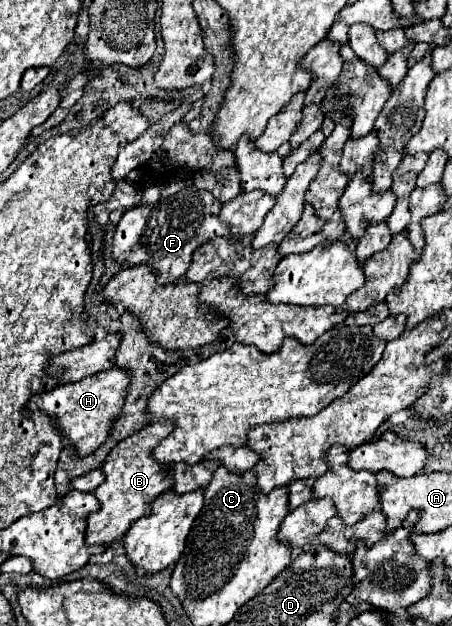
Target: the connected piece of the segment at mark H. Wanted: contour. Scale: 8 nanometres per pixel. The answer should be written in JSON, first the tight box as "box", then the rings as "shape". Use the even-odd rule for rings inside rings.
{"box":[30,366,130,456],"shape":[[[114,366],[106,372],[98,372],[90,378],[82,378],[78,382],[66,382],[56,386],[54,390],[36,394],[30,400],[30,410],[42,408],[46,410],[54,422],[60,434],[72,442],[80,456],[86,456],[100,448],[110,434],[110,428],[114,428],[114,420],[122,414],[122,400],[126,398],[126,386],[130,384],[130,376],[126,370]]]}

